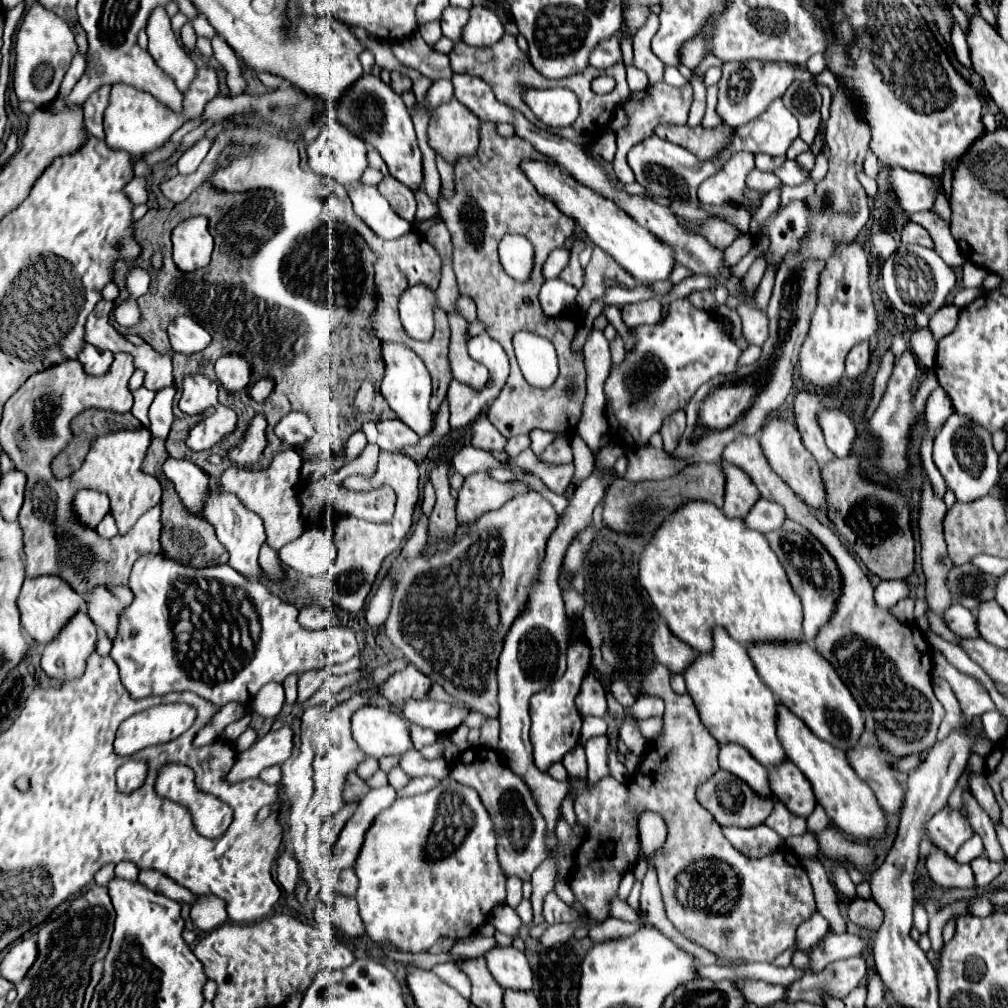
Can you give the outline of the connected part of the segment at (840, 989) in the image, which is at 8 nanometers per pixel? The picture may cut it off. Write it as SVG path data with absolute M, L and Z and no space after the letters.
M848 957L830 963L822 973L806 973L802 979L786 985L784 1001L808 1001L824 1007L824 997L844 999L866 975L864 957Z

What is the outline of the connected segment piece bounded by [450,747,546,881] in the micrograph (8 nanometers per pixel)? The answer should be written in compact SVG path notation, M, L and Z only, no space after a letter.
M486 747L466 749L460 755L460 759L452 765L450 777L478 791L496 829L498 861L506 877L518 875L522 881L530 881L530 875L534 873L534 869L546 859L546 851L544 851L546 823L526 783L508 769L506 761L496 751L486 749Z

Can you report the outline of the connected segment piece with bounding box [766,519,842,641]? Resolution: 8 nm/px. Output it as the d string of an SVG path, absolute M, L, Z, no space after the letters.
M786 519L784 527L780 527L780 531L770 531L766 533L766 539L772 547L772 551L778 555L780 563L784 565L788 579L792 583L792 587L796 589L796 593L802 599L804 605L804 639L812 641L816 637L816 631L828 623L836 599L840 595L840 571L834 563L834 559L830 557L830 553L822 547L822 543L810 535L808 531L804 531L804 527L800 527L798 523Z

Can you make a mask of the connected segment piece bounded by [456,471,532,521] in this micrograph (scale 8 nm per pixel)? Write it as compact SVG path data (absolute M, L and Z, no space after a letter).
M488 471L472 473L464 479L464 485L458 493L456 515L460 521L476 521L482 513L502 507L514 495L530 491L526 483L500 483Z

